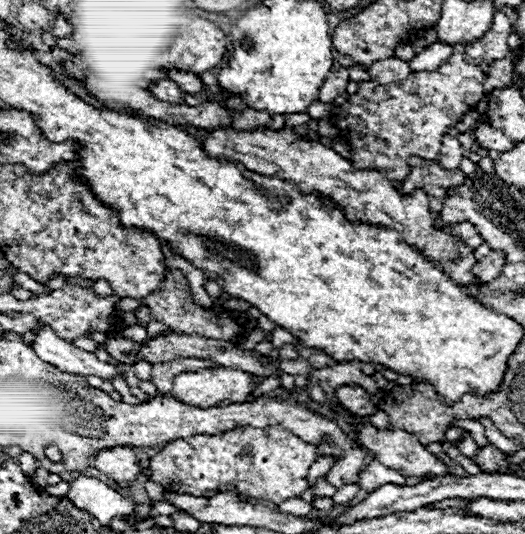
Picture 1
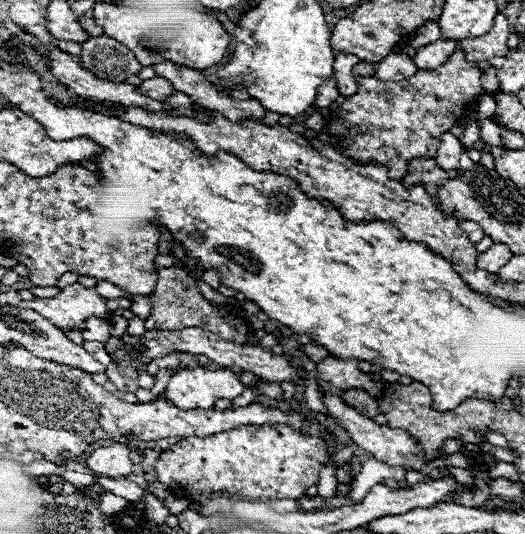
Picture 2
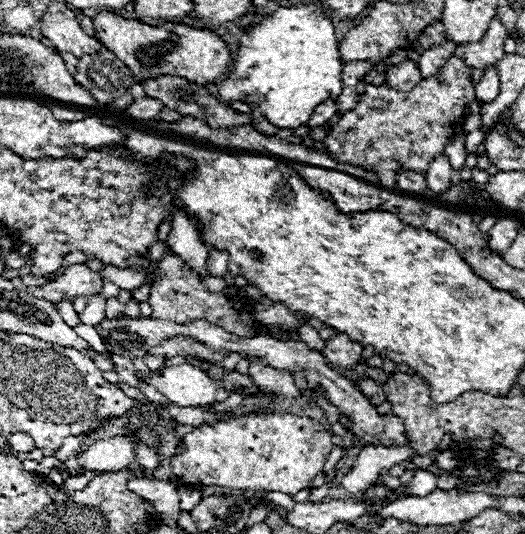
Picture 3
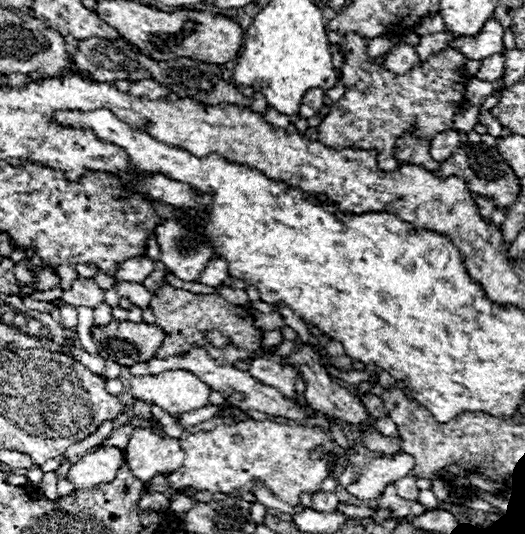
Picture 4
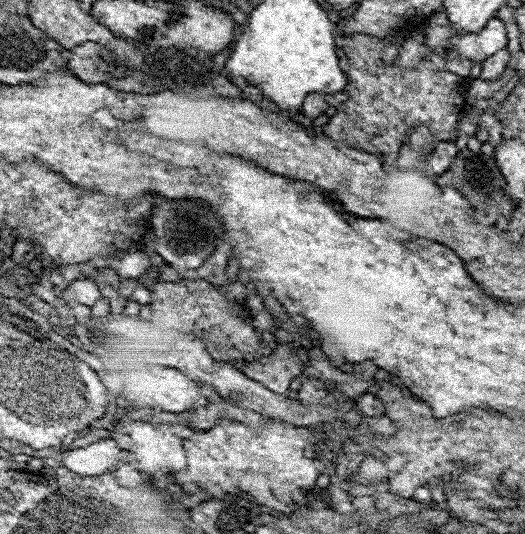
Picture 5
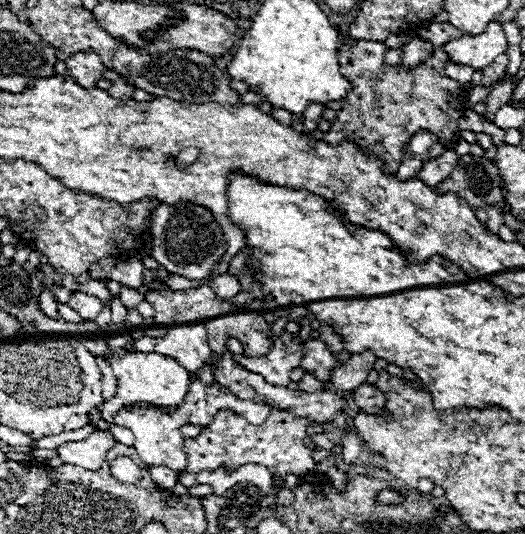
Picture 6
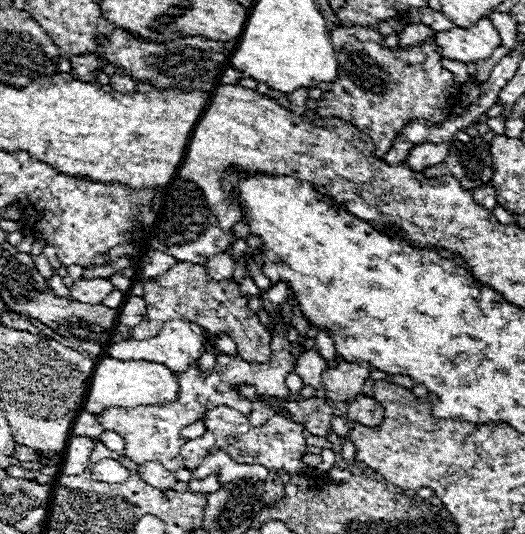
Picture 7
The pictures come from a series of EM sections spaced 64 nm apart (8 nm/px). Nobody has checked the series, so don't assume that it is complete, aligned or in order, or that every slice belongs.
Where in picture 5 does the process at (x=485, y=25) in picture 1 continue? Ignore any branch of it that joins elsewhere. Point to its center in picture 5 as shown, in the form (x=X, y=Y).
(x=468, y=10)

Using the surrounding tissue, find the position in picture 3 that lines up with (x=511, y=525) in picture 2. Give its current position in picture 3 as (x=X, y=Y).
(x=509, y=508)

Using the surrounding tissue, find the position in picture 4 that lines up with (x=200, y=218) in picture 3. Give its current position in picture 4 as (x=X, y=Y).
(x=192, y=241)

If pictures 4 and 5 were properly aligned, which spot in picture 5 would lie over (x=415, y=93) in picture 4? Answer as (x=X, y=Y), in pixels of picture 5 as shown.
(x=419, y=97)

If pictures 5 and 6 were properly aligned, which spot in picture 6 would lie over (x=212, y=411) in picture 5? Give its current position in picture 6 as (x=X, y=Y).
(x=211, y=405)

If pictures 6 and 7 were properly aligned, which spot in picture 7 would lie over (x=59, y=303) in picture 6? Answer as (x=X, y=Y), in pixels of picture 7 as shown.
(x=61, y=289)

